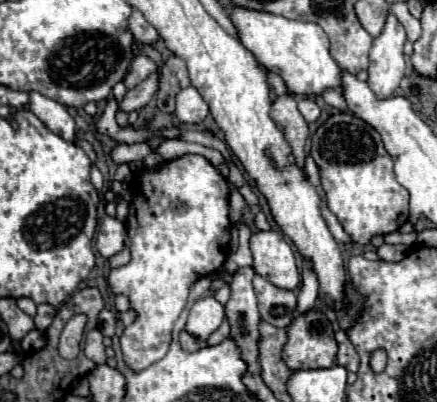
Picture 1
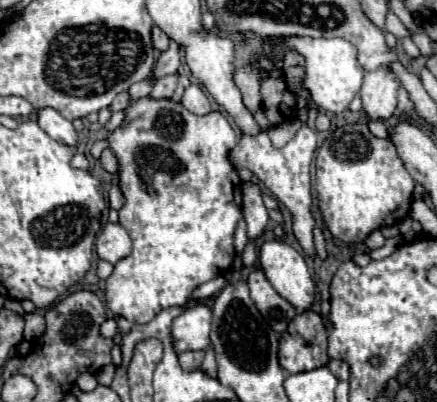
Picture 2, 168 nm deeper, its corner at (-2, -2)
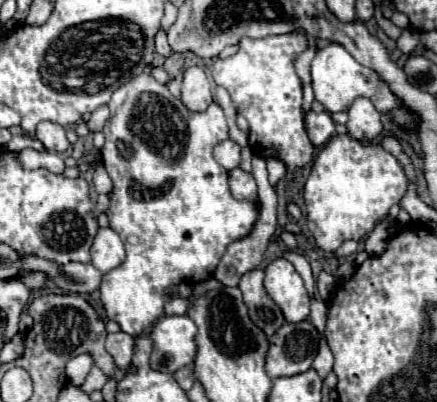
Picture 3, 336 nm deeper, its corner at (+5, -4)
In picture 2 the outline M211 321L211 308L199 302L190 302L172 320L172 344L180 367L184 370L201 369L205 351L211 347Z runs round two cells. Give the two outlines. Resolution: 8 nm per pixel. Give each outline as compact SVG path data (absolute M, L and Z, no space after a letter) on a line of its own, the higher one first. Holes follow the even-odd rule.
M190 302L185 309L172 320L171 338L176 354L186 351L207 351L211 347L210 329L212 311L209 306L199 302Z
M186 351L177 355L180 367L187 371L193 371L193 369L201 369L202 362L205 357L205 351Z

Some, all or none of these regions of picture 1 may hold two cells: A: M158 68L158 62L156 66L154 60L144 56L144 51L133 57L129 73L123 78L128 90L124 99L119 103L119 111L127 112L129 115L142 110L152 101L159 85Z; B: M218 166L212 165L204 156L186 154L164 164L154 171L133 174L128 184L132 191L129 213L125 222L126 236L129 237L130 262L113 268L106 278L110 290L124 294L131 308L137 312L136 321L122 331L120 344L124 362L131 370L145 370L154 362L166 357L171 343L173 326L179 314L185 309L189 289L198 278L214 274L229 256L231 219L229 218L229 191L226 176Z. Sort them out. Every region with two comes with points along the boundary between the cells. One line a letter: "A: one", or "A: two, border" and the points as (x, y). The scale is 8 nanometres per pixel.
A: two, border (157, 72), (152, 73), (128, 89)
B: one

